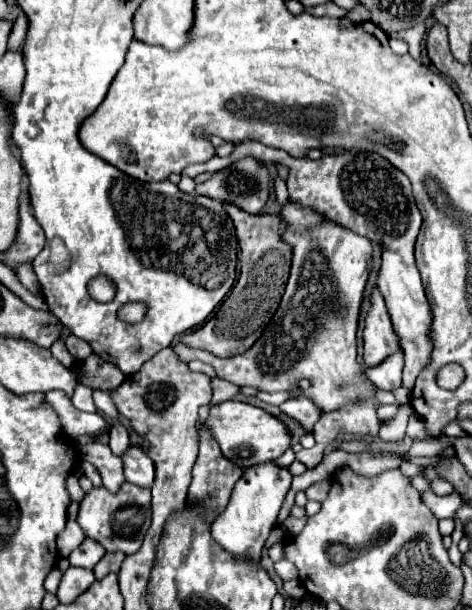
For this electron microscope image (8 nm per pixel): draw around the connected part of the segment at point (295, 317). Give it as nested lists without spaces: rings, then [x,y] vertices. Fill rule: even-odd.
[[[291,198],[281,206],[279,216],[287,224],[283,242],[293,248],[291,274],[281,306],[255,346],[233,358],[217,358],[207,350],[189,348],[183,342],[173,348],[187,362],[201,360],[211,364],[219,378],[237,386],[257,386],[265,392],[279,392],[291,390],[301,378],[307,378],[311,380],[311,388],[301,394],[319,404],[323,412],[331,412],[353,400],[367,400],[373,396],[373,384],[361,376],[361,366],[355,360],[355,334],[369,276],[371,242]]]

